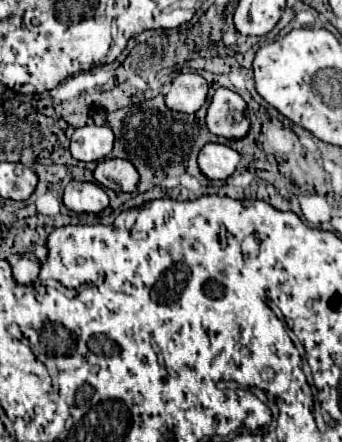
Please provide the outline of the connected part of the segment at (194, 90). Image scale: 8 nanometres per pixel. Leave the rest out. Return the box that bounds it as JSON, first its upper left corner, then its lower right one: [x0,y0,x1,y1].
[165,74,207,114]

